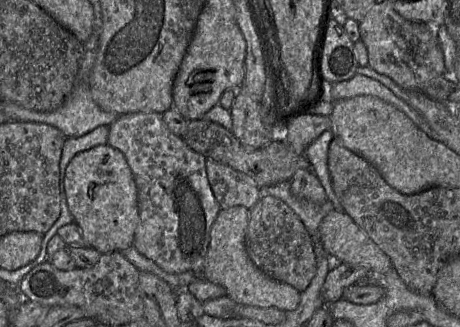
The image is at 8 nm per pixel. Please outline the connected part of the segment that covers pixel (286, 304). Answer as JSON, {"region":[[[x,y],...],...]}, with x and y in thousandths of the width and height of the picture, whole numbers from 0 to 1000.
{"region":[[[509,630],[480,639],[461,688],[457,740],[437,844],[489,881],[498,905],[517,933],[570,942],[598,939],[611,951],[641,948],[652,927],[652,893],[633,872],[578,841],[543,792],[533,722],[543,664],[543,639]]]}

